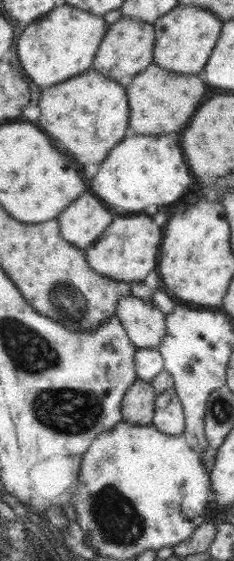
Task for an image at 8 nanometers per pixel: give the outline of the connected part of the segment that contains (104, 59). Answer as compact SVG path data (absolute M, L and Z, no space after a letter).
M121 17L107 28L90 69L99 71L107 78L111 77L111 80L119 82L125 87L128 86L135 75L142 73L148 65L153 64L154 33L153 23L131 19L130 17Z

